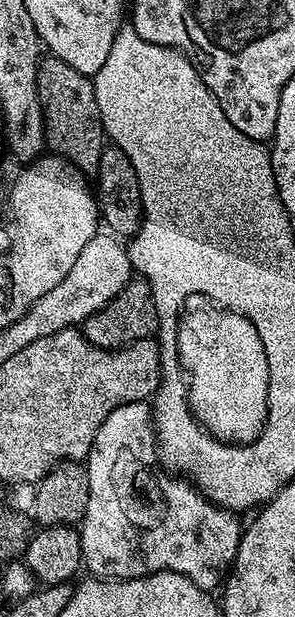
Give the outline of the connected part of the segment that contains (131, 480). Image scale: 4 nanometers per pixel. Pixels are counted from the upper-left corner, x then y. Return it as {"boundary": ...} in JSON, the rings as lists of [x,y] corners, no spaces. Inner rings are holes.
{"boundary":[[[130,403],[121,405],[121,409],[113,409],[105,421],[101,421],[101,429],[97,429],[97,437],[91,446],[91,452],[87,455],[85,466],[89,473],[89,501],[85,509],[85,517],[78,528],[81,537],[81,549],[83,550],[83,567],[86,568],[94,578],[97,579],[133,579],[146,575],[156,574],[158,571],[172,571],[183,574],[194,585],[206,592],[214,592],[224,582],[225,576],[230,572],[234,562],[235,554],[239,548],[239,537],[241,534],[241,523],[238,523],[236,516],[230,511],[223,510],[217,504],[211,503],[199,492],[186,478],[176,477],[171,473],[158,475],[157,468],[157,444],[155,442],[155,424],[151,417],[151,408],[147,403]]]}

